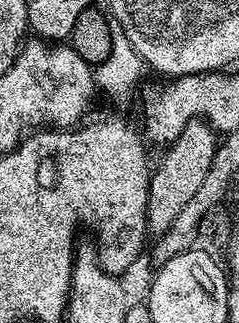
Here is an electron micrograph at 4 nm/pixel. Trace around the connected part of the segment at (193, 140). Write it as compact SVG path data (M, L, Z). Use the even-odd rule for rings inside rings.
M194 118L184 124L184 132L165 147L166 155L153 167L148 188L148 208L146 228L151 235L159 236L168 232L183 211L184 204L192 199L207 178L207 173L216 156L220 138L213 126L205 118Z

